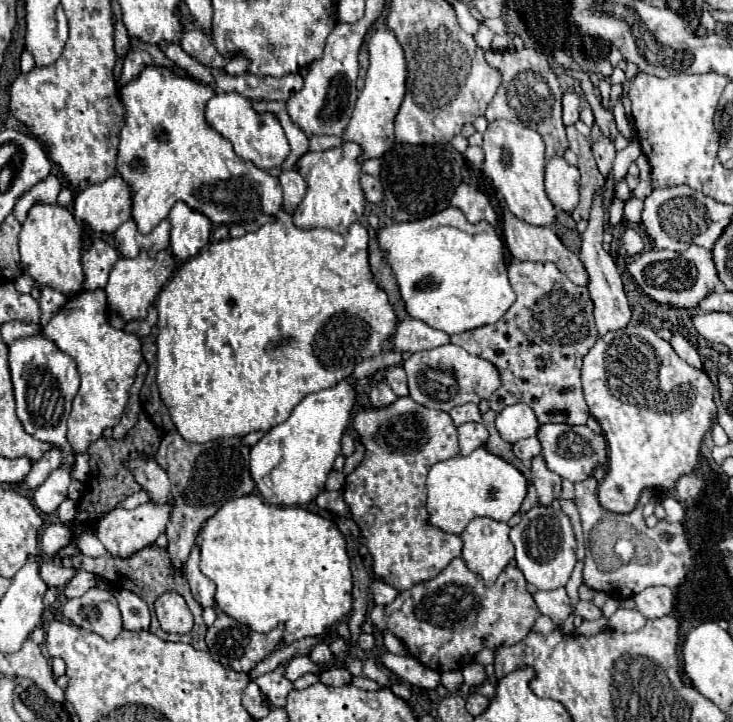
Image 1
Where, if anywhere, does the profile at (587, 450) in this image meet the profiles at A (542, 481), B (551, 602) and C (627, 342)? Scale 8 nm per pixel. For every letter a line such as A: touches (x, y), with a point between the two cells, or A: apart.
A: touches (549, 468)
B: apart
C: touches (606, 449)

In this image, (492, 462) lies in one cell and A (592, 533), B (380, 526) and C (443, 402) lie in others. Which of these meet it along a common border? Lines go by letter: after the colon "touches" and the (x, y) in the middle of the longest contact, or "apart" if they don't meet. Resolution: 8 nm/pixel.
A: apart
B: touches (426, 498)
C: apart

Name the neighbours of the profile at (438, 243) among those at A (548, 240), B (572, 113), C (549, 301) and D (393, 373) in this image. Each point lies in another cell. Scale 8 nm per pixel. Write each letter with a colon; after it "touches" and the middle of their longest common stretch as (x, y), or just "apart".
A: touches (503, 242)
B: apart
C: touches (503, 314)
D: apart

